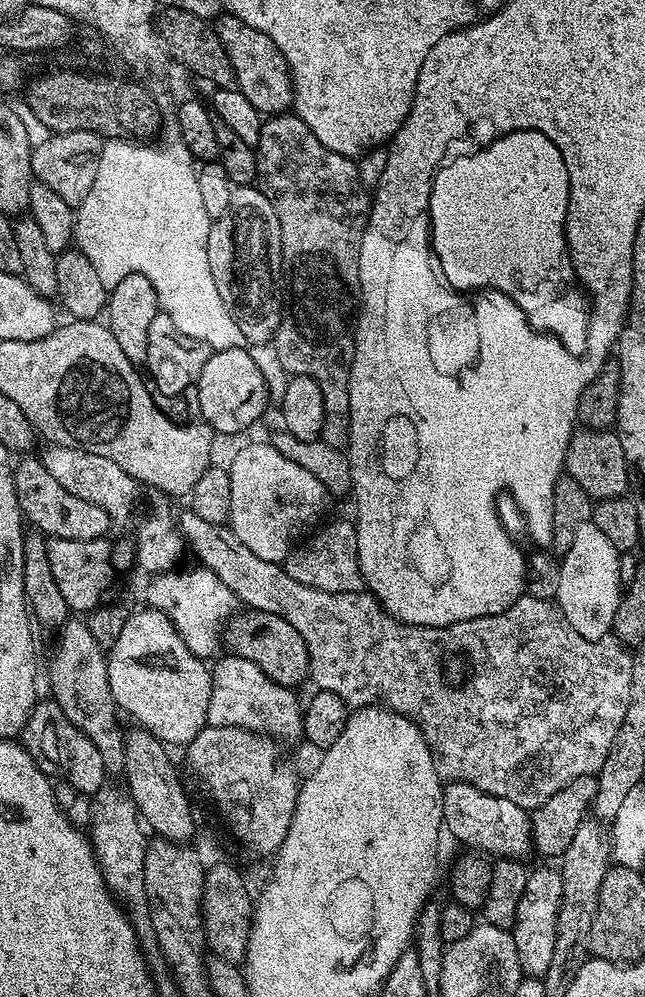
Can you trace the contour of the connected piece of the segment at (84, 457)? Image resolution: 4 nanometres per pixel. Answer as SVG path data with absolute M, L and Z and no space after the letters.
M52 444L42 453L46 470L70 494L83 498L86 502L94 502L94 506L102 506L106 514L112 517L113 525L124 524L136 512L136 499L142 493L142 486L122 466L114 466L110 458L102 458L102 454L90 454L86 450L74 450L70 446Z

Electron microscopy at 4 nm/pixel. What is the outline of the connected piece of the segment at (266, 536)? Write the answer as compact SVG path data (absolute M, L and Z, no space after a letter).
M271 442L248 444L238 449L227 469L230 474L228 524L238 542L266 562L284 561L297 541L309 531L307 528L321 523L320 515L330 503L322 482L318 482L310 470L302 470L298 462L278 454Z

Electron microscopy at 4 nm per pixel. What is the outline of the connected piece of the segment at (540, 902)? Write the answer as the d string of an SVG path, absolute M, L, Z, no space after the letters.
M555 867L532 868L526 878L526 890L522 890L522 898L518 901L516 917L511 926L514 938L514 950L518 950L518 962L521 973L528 978L542 978L546 970L550 970L550 957L554 955L554 938L558 934L558 910L562 898L562 878Z

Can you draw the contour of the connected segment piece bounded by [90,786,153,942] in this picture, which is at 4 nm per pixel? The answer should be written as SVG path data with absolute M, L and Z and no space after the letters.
M105 786L100 788L95 792L95 794L91 797L92 800L92 832L90 831L90 839L92 842L92 851L96 854L96 861L100 864L100 869L102 870L102 874L104 875L104 881L106 882L106 886L108 887L109 892L112 893L113 896L116 897L117 901L126 909L131 921L136 925L136 935L140 937L141 941L148 942L153 939L152 935L152 926L150 923L150 917L148 915L148 900L144 896L144 849L146 847L146 839L144 840L144 832L145 829L143 827L140 828L124 828L124 800L126 804L126 796L123 791L120 792L116 788L111 788L111 786Z

